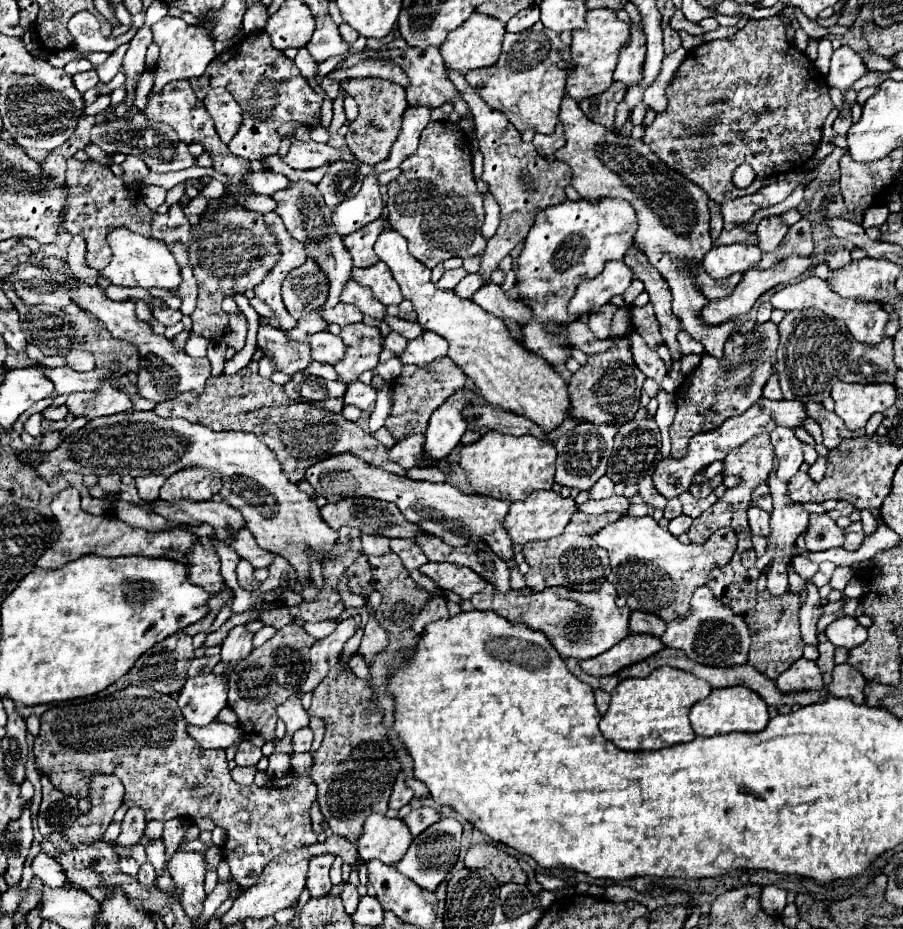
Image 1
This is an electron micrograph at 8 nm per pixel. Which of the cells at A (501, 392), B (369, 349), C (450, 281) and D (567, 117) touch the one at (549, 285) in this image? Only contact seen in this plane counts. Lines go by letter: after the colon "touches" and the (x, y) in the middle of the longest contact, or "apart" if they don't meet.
A: touches (536, 354)
B: apart
C: apart
D: touches (625, 201)

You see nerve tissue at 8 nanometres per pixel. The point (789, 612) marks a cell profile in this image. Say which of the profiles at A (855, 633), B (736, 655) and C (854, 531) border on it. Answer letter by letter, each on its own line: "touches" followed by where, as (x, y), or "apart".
A: apart
B: touches (750, 637)
C: apart

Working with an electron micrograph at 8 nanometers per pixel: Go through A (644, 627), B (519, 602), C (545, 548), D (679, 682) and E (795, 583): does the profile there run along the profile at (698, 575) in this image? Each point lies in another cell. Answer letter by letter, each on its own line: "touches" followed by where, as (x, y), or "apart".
A: touches (655, 615)
B: touches (613, 587)
C: touches (604, 547)
D: apart
E: apart

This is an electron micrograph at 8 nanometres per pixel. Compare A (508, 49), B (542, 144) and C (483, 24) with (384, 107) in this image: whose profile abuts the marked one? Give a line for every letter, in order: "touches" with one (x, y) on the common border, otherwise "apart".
A: apart
B: apart
C: apart

